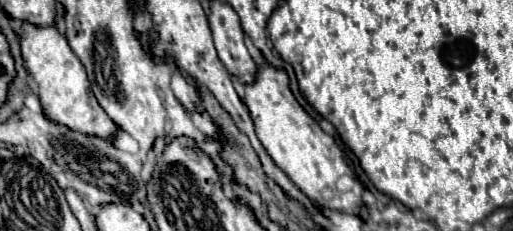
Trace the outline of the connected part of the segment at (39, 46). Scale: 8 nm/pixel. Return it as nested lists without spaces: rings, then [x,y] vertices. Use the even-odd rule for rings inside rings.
[[[31,23],[21,25],[19,45],[23,53],[23,67],[37,83],[37,93],[43,105],[43,111],[57,123],[85,133],[85,135],[97,135],[101,139],[113,141],[113,133],[117,131],[117,125],[111,121],[111,117],[103,111],[103,107],[97,103],[91,83],[87,79],[85,67],[77,59],[77,55],[71,51],[67,37],[63,37],[57,27],[35,27]]]

